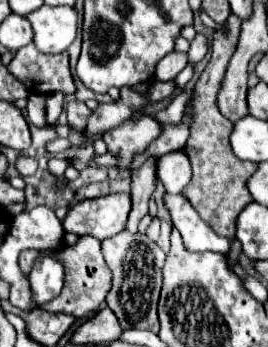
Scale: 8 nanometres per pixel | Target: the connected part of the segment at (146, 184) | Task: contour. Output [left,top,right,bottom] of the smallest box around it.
[128,156,158,232]

